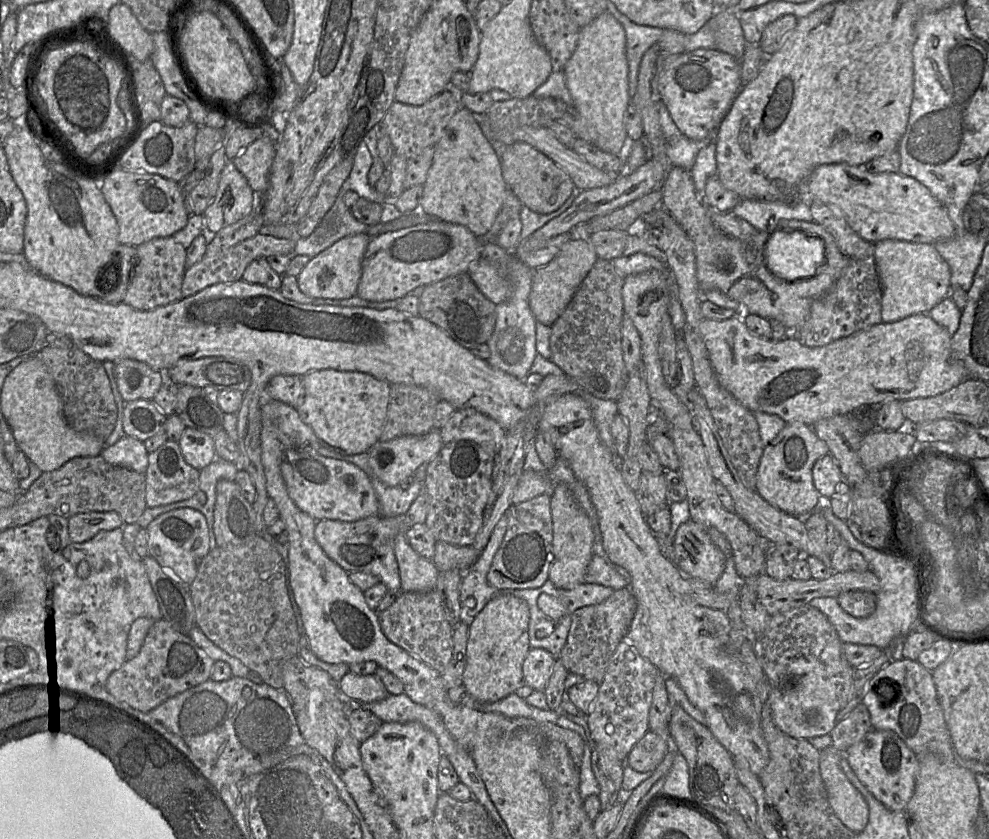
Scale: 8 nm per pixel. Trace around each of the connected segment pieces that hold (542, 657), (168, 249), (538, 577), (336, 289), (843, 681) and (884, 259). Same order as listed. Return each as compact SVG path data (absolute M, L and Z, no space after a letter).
M530 648L522 666L523 684L544 691L556 658L542 648Z
M170 237L153 238L136 247L135 265L129 281L123 303L139 311L152 310L158 306L166 305L183 298L181 287L185 273L186 249Z
M550 495L512 505L506 512L508 526L489 572L487 582L498 590L536 589L548 581L552 563L552 519Z
M367 232L346 236L312 257L297 276L299 289L312 298L346 299L356 295L362 261L371 237Z
M810 604L769 617L763 634L754 638L754 652L770 684L768 704L774 724L785 734L810 739L830 734L837 724L837 714L851 697L854 669L842 652L842 642L828 618Z
M886 239L874 243L874 258L882 287L882 322L927 313L950 297L950 268L933 244Z

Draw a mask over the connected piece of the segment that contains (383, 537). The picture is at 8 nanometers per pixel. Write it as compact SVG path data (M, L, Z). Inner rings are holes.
M376 515L354 522L320 520L316 521L315 539L324 553L347 573L361 572L373 574L387 587L387 590L401 592L400 575L394 553L394 544L396 536L400 532L405 532L404 517L405 515L397 517Z

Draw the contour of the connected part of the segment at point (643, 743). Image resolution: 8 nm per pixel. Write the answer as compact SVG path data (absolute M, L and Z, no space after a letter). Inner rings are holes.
M650 730L639 740L629 752L627 765L638 772L653 772L661 763L669 745L661 741L657 733Z

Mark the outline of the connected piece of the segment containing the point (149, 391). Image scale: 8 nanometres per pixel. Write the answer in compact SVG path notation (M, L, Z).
M133 359L113 362L118 390L126 402L152 400L164 382L165 371L154 370L143 362Z

